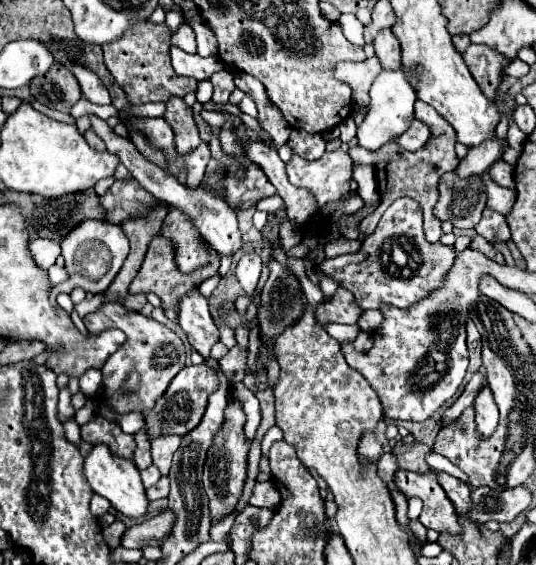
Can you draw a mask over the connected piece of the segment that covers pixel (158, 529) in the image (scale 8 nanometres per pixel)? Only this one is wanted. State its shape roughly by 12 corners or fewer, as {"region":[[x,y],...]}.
{"region":[[171,512],[125,530],[123,548],[159,546],[171,530]]}

